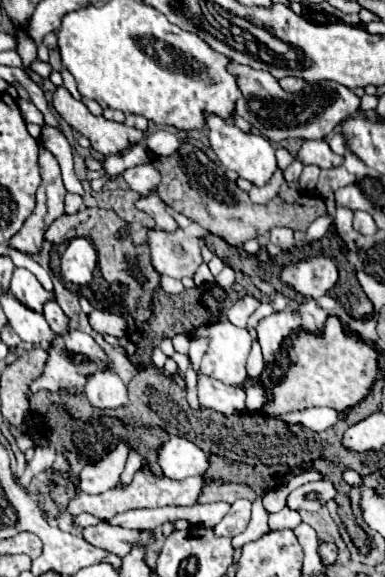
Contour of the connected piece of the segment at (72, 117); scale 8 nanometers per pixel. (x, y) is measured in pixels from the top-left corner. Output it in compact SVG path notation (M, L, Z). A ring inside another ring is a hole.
M56 87L52 95L52 107L72 129L88 137L92 147L106 157L122 151L128 143L138 143L144 137L142 131L130 129L124 123L114 123L92 115L86 105L74 99L64 87Z

